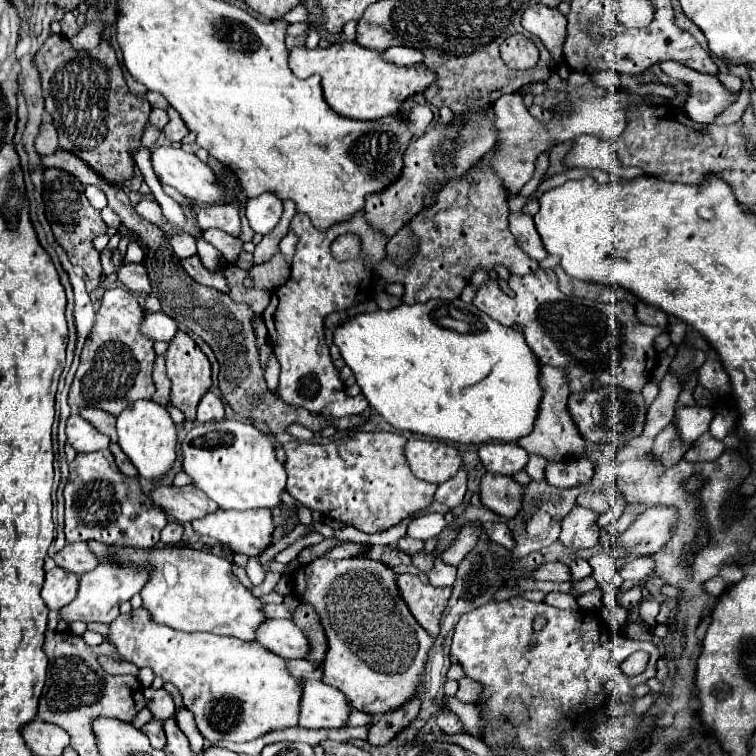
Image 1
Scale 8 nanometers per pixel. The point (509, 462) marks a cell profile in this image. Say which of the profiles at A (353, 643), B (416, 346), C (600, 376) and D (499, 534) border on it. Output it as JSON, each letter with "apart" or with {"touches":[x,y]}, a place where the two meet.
{"A":"apart","B":{"touches":[498,441]},"C":"apart","D":"apart"}

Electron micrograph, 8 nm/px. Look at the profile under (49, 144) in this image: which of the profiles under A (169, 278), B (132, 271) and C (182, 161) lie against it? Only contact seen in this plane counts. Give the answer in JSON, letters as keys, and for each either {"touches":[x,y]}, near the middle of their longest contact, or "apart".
{"A":{"touches":[51,154]},"B":"apart","C":"apart"}

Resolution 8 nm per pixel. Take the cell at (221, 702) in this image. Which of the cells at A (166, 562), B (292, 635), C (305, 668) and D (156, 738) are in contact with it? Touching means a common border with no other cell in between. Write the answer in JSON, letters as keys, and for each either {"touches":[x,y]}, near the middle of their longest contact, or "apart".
{"A":{"touches":[193,632]},"B":{"touches":[269,649]},"C":{"touches":[290,672]},"D":"apart"}

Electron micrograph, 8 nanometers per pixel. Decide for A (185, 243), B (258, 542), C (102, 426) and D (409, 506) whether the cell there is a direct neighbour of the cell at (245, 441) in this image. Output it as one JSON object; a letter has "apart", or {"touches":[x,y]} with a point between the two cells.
{"A":"apart","B":{"touches":[244,509]},"C":"apart","D":{"touches":[286,477]}}

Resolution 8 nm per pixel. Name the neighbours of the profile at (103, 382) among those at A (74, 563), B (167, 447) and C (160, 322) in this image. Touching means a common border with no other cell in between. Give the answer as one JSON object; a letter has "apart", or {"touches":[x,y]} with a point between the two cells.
{"A":"apart","B":{"touches":[132,403]},"C":{"touches":[141,332]}}

